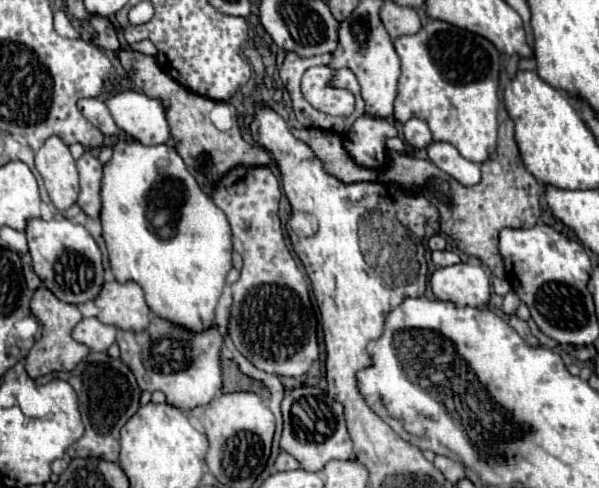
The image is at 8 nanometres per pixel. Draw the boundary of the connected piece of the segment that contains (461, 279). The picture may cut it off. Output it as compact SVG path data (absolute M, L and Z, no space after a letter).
M461 262L455 266L447 268L437 268L431 276L431 290L433 294L443 300L443 302L455 302L455 306L483 306L489 302L491 288L489 288L489 278L481 264L471 262Z

